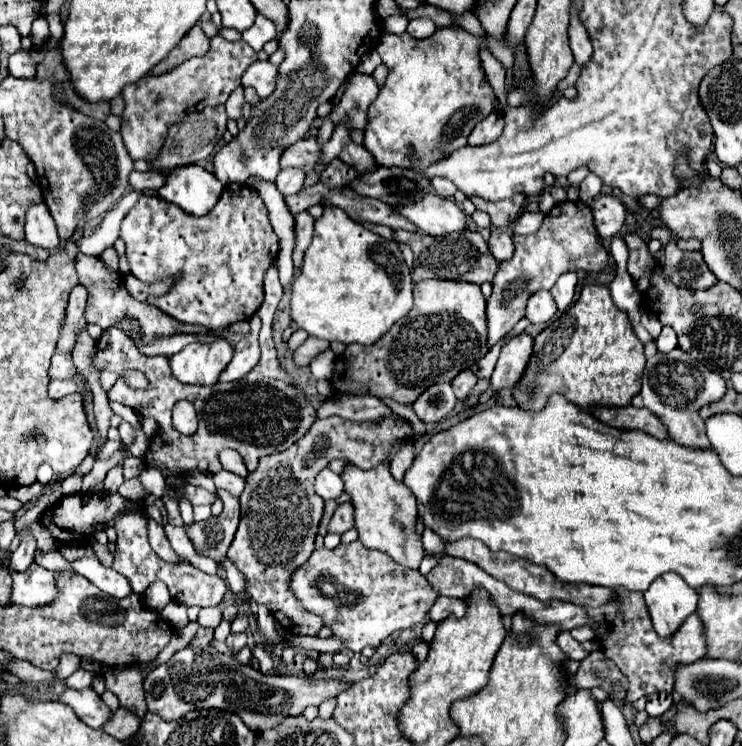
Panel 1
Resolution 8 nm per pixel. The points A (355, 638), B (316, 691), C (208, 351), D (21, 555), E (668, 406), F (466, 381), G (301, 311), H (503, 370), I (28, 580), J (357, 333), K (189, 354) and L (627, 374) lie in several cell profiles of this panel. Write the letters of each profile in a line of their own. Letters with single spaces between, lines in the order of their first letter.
A
B
C K
D
E
F
G J
H
I
L

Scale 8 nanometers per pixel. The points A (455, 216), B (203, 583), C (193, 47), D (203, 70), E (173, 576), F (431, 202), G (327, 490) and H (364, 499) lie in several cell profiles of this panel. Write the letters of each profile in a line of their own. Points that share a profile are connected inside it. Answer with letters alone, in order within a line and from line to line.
A F
B E
C
D
G
H

